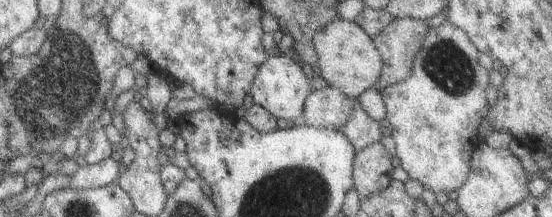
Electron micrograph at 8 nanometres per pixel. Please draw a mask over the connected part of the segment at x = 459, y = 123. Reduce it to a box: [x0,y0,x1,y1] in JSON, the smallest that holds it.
[379,21,489,195]

